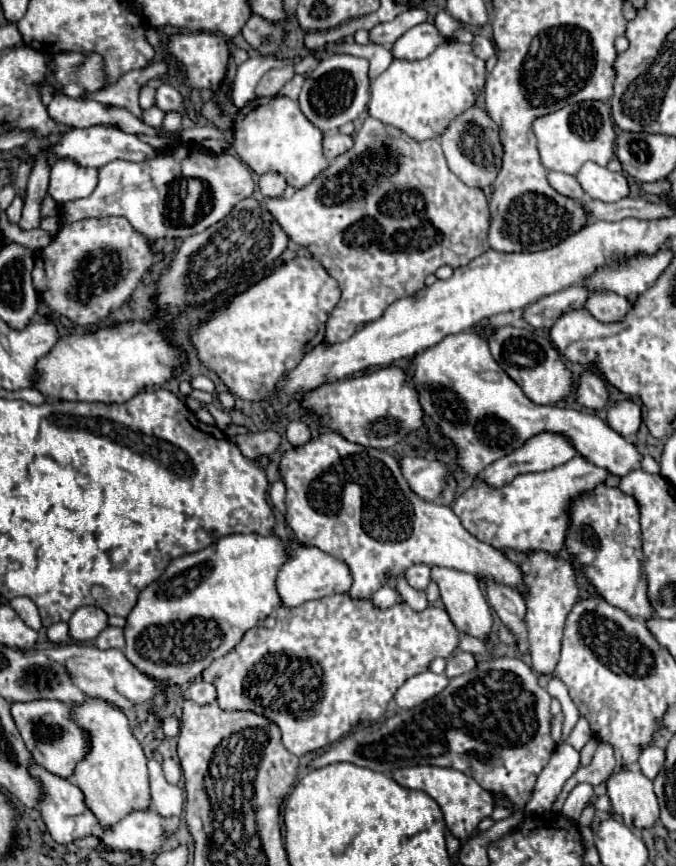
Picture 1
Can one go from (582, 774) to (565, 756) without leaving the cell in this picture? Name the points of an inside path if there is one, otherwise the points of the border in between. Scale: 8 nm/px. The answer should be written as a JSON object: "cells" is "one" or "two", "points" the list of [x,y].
{"cells":"two","points":[[552,811],[554,801],[562,792],[566,781],[581,766]]}

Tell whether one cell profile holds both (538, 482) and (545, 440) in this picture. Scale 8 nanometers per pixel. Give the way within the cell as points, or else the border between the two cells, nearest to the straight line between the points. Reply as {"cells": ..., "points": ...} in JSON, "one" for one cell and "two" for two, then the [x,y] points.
{"cells":"two","points":[[484,482],[492,487],[500,488],[512,481],[516,475],[549,471],[554,469],[554,467],[568,463],[570,459],[573,459],[578,454]]}

